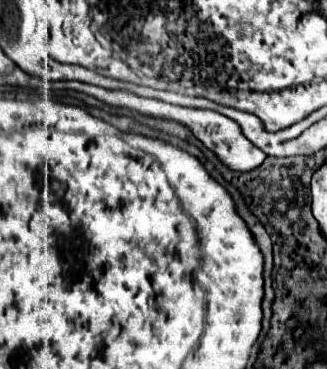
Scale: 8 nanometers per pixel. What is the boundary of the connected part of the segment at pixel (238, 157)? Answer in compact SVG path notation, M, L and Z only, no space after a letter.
M59 81L59 89L77 89L83 91L87 95L93 95L109 105L115 107L127 107L127 109L137 109L139 113L151 115L151 117L161 117L161 119L173 119L177 123L187 125L193 135L205 143L205 147L209 147L211 151L215 151L219 155L219 159L233 171L251 171L255 167L259 167L263 163L263 159L267 157L261 149L257 149L255 145L251 145L251 141L247 141L247 137L243 137L243 131L239 129L239 125L215 111L207 111L207 109L189 109L189 107L179 107L179 105L171 105L159 99L147 99L147 97L139 97L131 91L121 91L121 89L101 89L99 85L89 85L89 83L81 83L81 81Z

